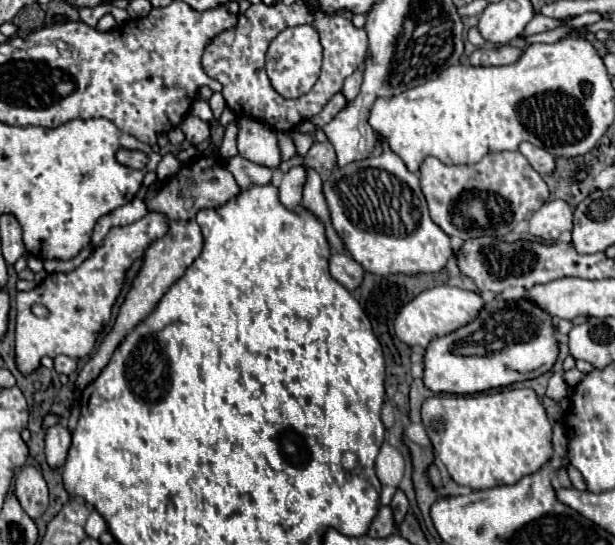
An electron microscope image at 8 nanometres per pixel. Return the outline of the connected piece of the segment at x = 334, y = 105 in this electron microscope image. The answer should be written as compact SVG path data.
M337 92L337 94L325 104L325 108L323 108L319 114L315 114L315 116L311 118L313 124L317 124L319 128L323 128L327 122L331 122L331 120L337 116L337 112L341 112L341 110L345 108L345 104L347 104L345 96L343 96L341 92Z

